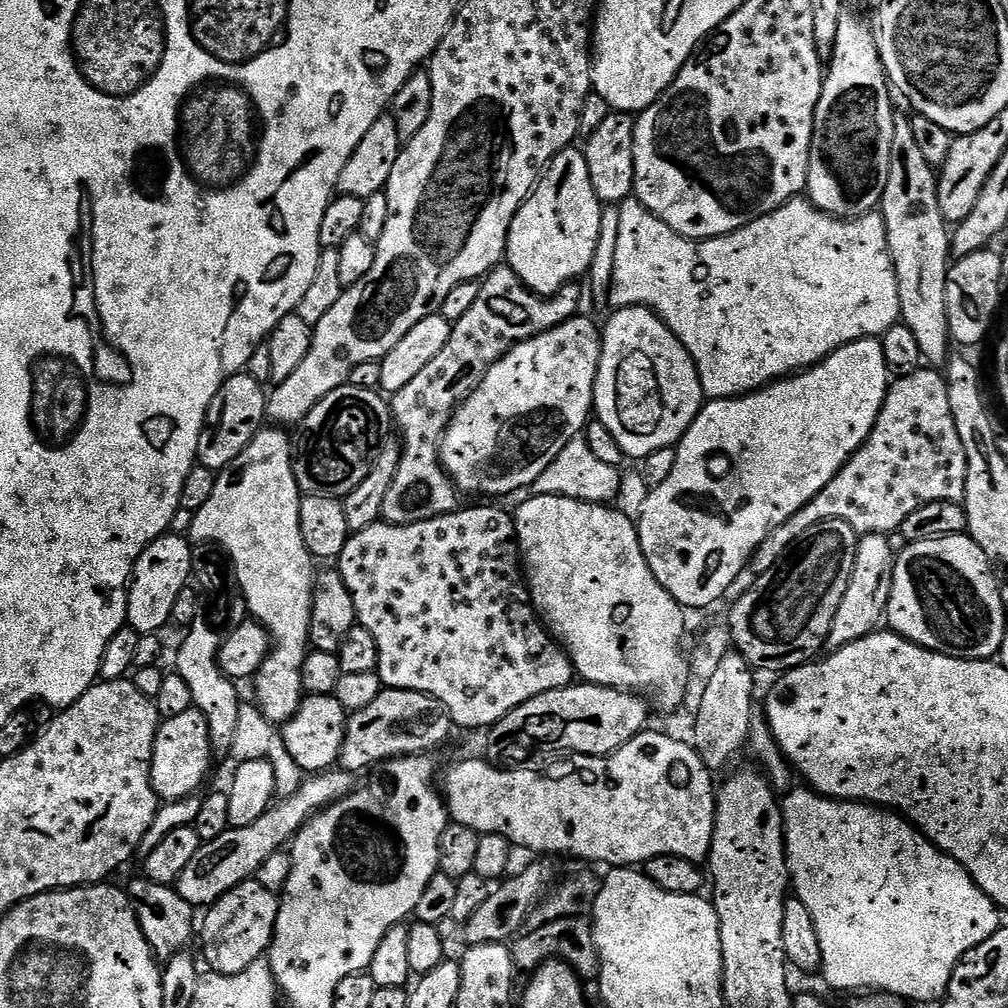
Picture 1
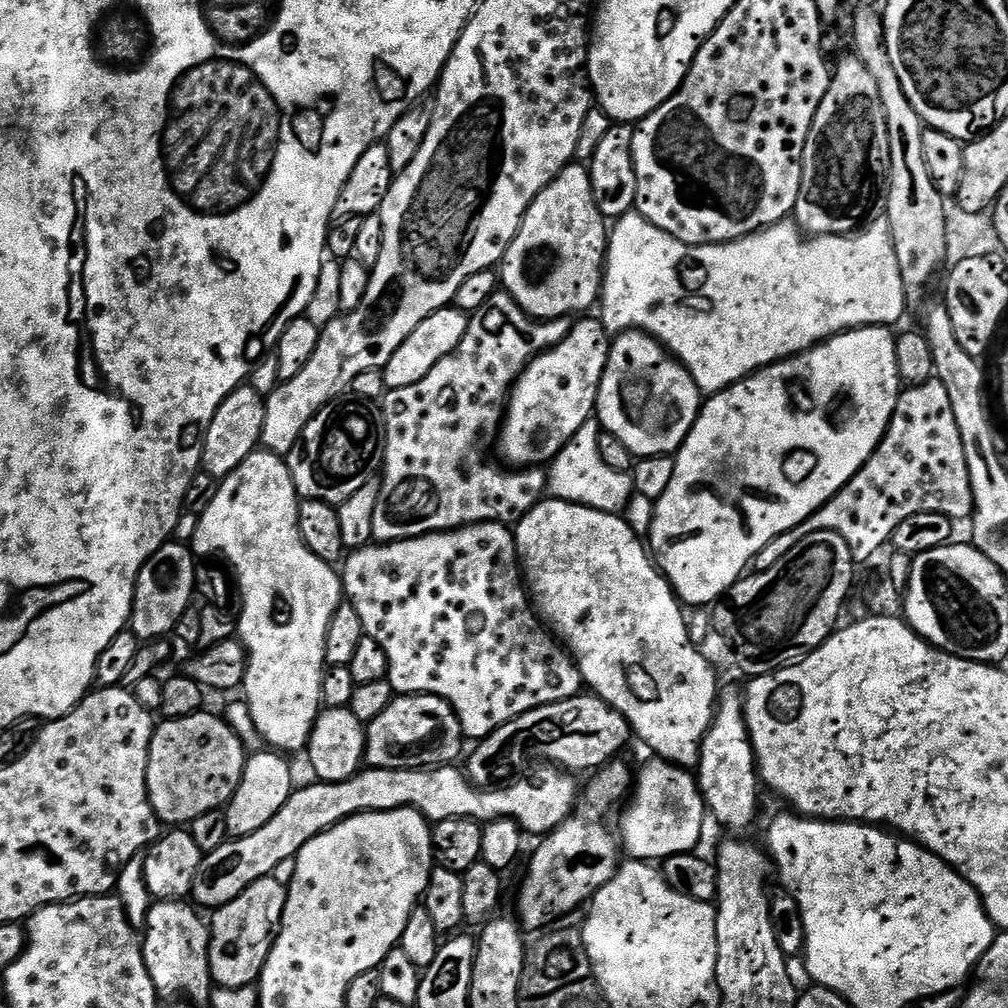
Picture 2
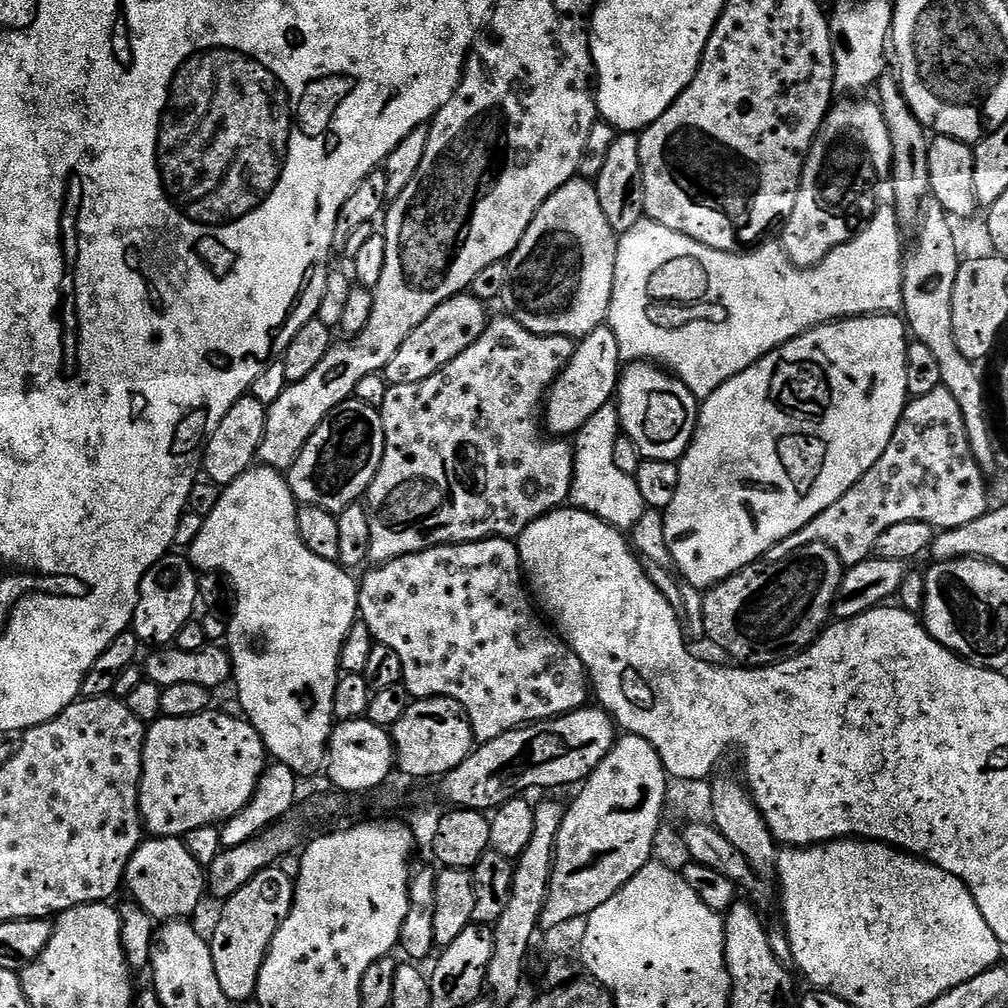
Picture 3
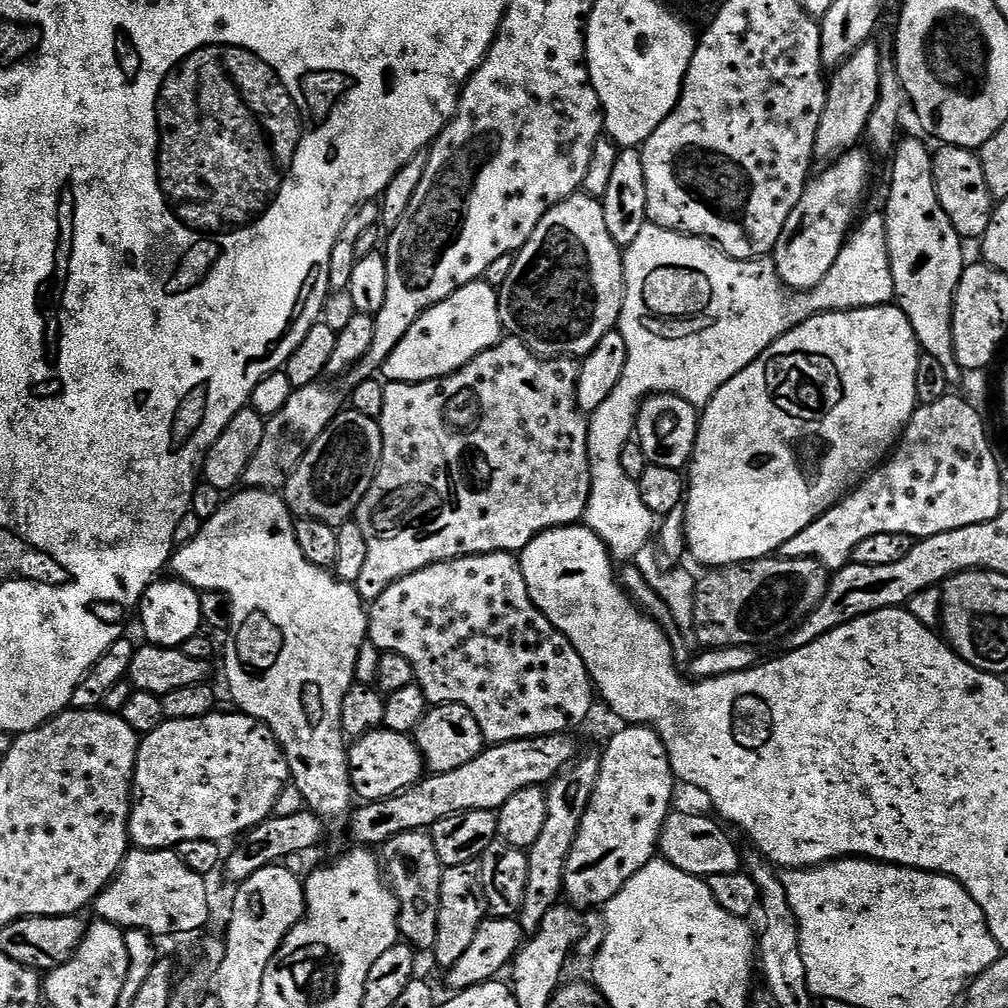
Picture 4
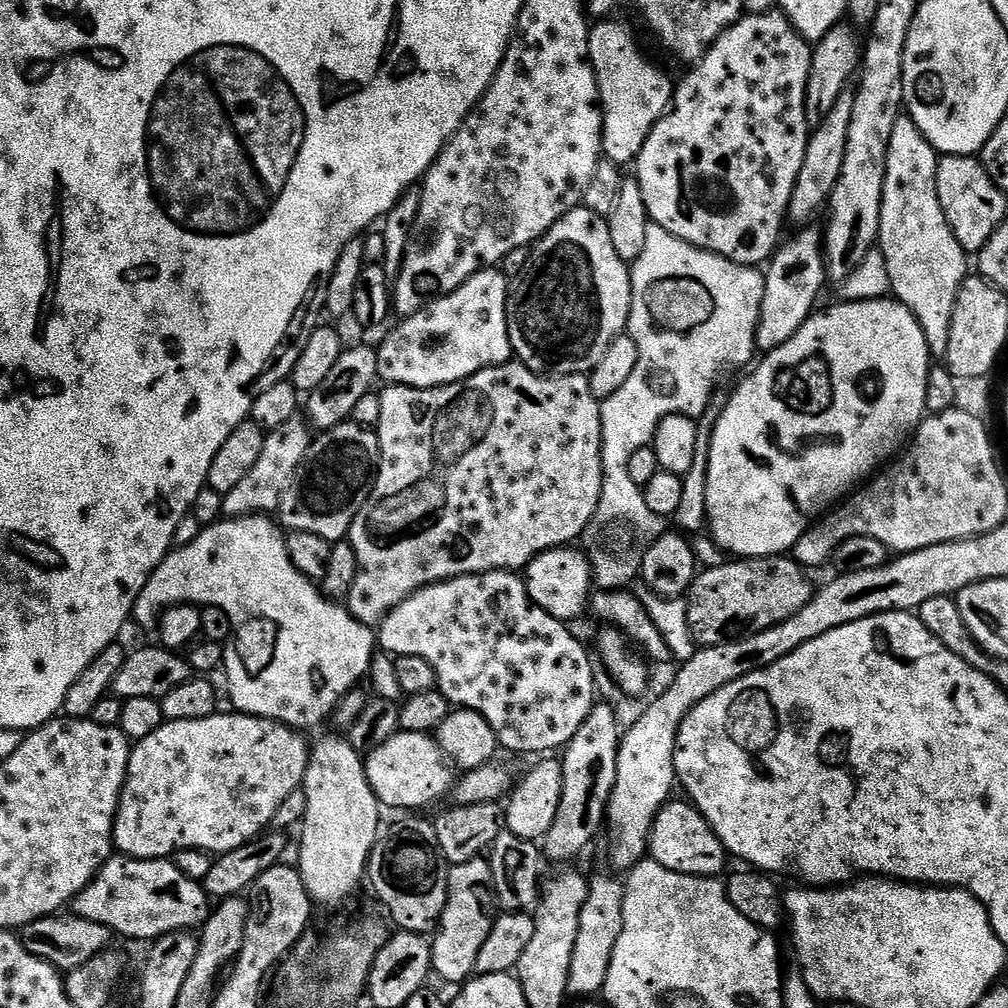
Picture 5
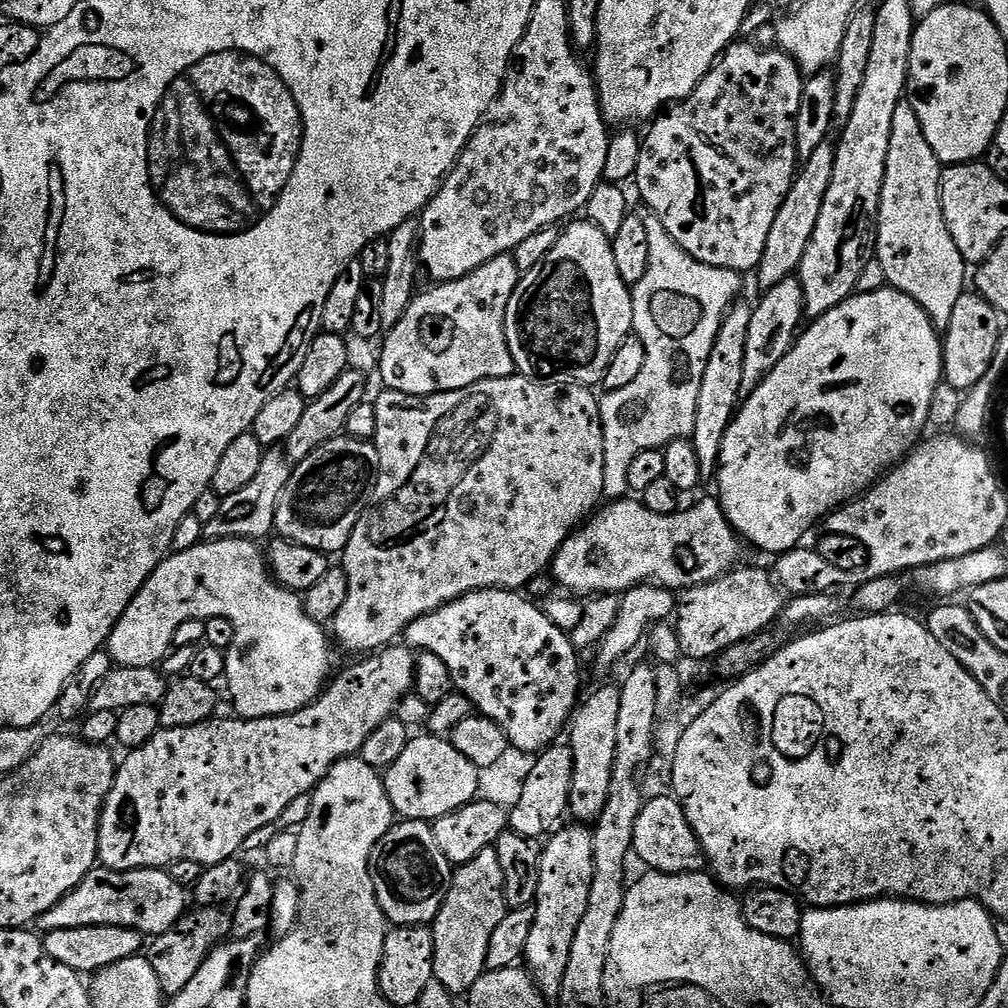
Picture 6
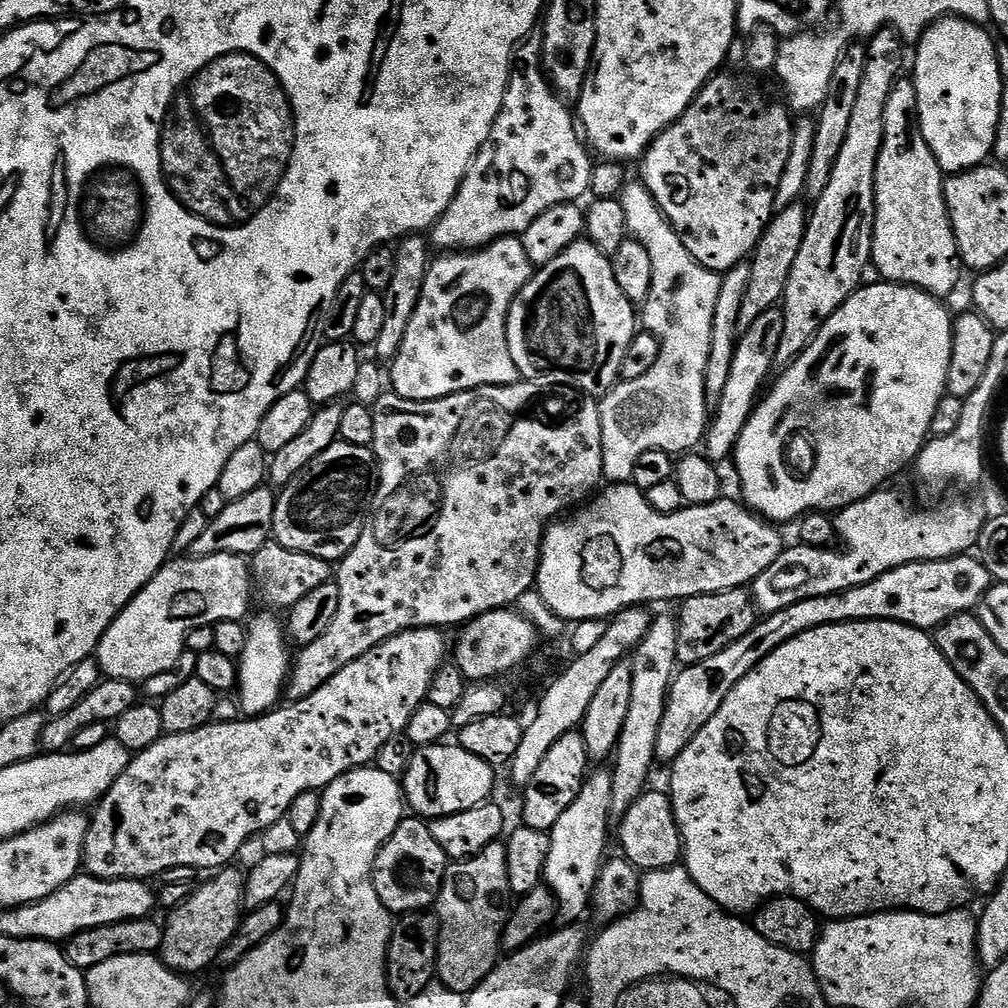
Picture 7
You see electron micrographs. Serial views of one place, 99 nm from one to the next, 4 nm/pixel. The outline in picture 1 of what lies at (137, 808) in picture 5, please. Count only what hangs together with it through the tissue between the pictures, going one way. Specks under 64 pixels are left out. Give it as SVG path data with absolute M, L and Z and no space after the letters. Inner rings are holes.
M196 707L186 710L186 714L174 714L174 718L164 720L152 751L152 785L157 797L161 801L171 802L197 795L212 768L212 759L210 726L206 726L206 718Z

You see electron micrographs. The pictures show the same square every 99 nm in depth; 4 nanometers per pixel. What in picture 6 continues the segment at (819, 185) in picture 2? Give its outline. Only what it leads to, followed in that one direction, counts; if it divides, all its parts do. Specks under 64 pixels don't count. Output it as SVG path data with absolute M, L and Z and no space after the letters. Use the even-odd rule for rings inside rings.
M796 276L778 282L778 286L767 289L763 293L760 305L752 309L749 333L746 337L745 362L742 369L742 386L744 394L749 394L782 362L784 355L790 351L792 345L801 331L804 314L804 294L799 279Z

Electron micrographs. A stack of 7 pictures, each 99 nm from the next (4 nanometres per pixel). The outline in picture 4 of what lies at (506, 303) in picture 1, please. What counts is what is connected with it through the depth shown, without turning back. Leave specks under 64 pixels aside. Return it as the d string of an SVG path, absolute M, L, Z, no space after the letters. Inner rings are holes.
M502 338L490 350L486 350L482 354L478 354L466 366L462 366L456 372L452 372L449 376L443 376L437 380L427 380L426 382L418 382L417 384L394 384L391 382L384 384L384 397L382 398L382 414L378 417L380 421L380 429L382 430L382 458L380 465L376 471L374 482L370 486L370 490L362 498L359 508L354 513L356 523L362 526L362 534L366 537L366 562L362 566L362 574L358 574L355 582L355 589L359 592L360 597L366 602L374 601L378 598L378 594L382 594L382 590L386 590L386 586L390 586L394 582L398 582L398 578L406 578L406 574L414 574L418 570L422 570L431 564L438 562L446 562L447 560L457 560L463 556L481 556L482 554L490 554L491 552L510 552L519 554L521 550L528 545L539 532L545 532L551 528L561 528L567 524L578 524L583 521L584 511L588 505L590 498L590 454L588 453L588 416L581 412L576 404L576 387L578 386L578 378L580 377L580 364L572 358L545 358L537 356L535 352L531 352L521 340L515 338Z

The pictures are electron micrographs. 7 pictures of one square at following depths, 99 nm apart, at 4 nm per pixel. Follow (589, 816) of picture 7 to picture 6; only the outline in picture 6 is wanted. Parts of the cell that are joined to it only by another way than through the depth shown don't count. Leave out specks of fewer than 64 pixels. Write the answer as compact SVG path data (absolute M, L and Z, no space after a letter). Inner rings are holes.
M575 822L569 825L569 828L561 827L553 831L547 837L548 845L543 845L534 905L534 926L530 926L530 938L526 938L523 954L527 971L536 981L536 989L548 1002L560 999L562 974L566 974L566 962L570 962L570 946L574 946L578 922L582 922L582 914L586 914L586 906L590 902L590 882L594 878L591 831Z

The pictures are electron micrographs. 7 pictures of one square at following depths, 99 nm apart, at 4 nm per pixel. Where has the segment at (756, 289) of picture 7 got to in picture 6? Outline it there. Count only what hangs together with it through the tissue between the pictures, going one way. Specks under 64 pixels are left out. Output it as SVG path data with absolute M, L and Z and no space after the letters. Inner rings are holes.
M831 143L823 144L799 167L782 206L778 206L778 214L774 214L774 226L770 226L766 250L762 250L760 265L754 270L761 289L773 288L778 282L797 275L802 254L806 254L806 246L810 246L810 238L814 238L814 226L818 226L818 214L822 214L822 202L826 202L830 178L834 178L835 157L835 147Z

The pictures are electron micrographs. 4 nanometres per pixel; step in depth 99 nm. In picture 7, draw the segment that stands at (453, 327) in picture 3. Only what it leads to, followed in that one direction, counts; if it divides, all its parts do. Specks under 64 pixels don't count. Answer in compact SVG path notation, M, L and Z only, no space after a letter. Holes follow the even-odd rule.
M520 238L495 240L486 248L467 254L446 254L442 260L431 261L428 277L422 286L422 298L406 338L395 359L390 362L390 388L397 396L407 400L437 400L450 394L469 392L491 384L514 384L521 379L520 372L510 358L508 345L508 315L516 295L528 285L534 275L524 241Z

